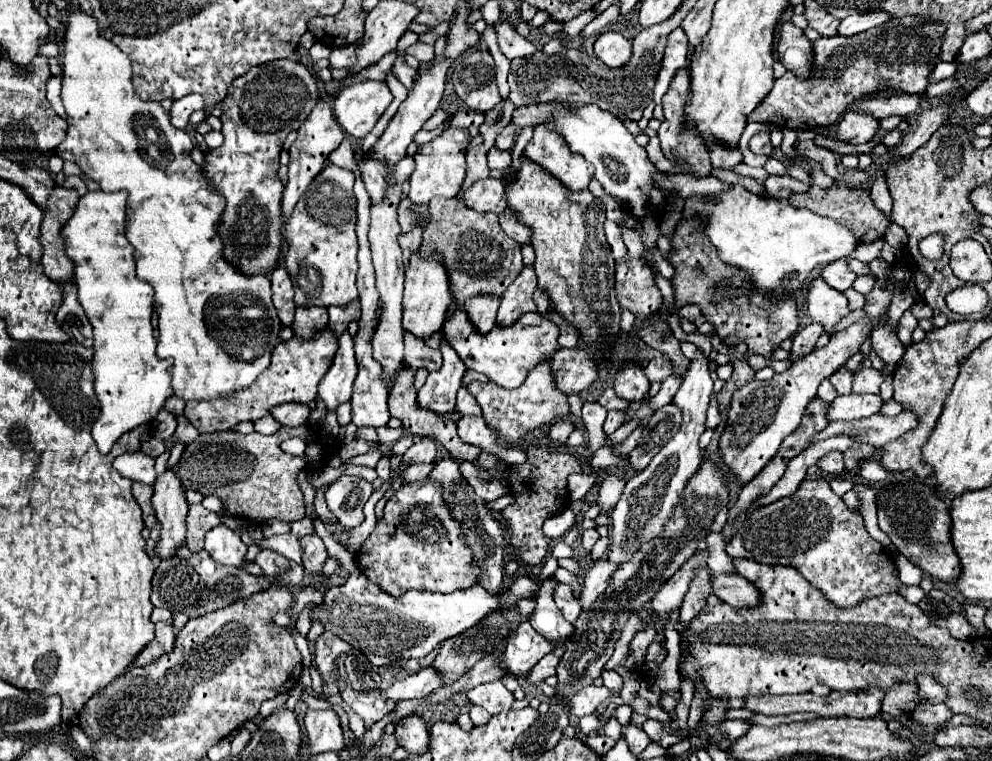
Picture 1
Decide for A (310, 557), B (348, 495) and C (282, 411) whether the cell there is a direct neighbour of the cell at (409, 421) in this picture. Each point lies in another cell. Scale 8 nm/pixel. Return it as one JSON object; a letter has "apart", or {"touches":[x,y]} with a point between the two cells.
{"A":"apart","B":"apart","C":"apart"}

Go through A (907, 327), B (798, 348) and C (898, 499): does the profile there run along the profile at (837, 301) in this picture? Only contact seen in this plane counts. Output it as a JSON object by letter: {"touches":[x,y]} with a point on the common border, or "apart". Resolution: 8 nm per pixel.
{"A":"apart","B":{"touches":[818,324]},"C":"apart"}

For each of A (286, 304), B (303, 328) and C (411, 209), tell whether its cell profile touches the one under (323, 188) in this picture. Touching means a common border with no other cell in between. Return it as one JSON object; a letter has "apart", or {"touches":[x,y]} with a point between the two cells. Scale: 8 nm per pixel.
{"A":{"touches":[290,280]},"B":{"touches":[312,306]},"C":"apart"}

